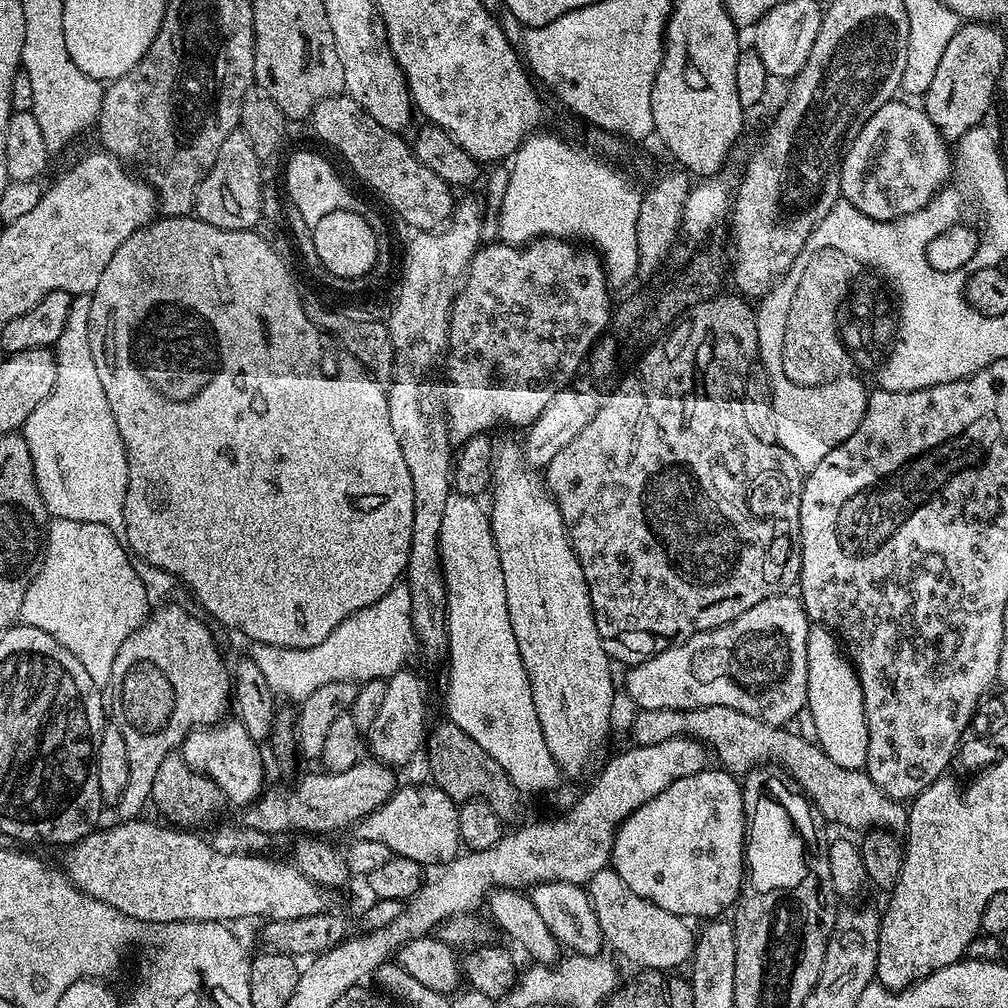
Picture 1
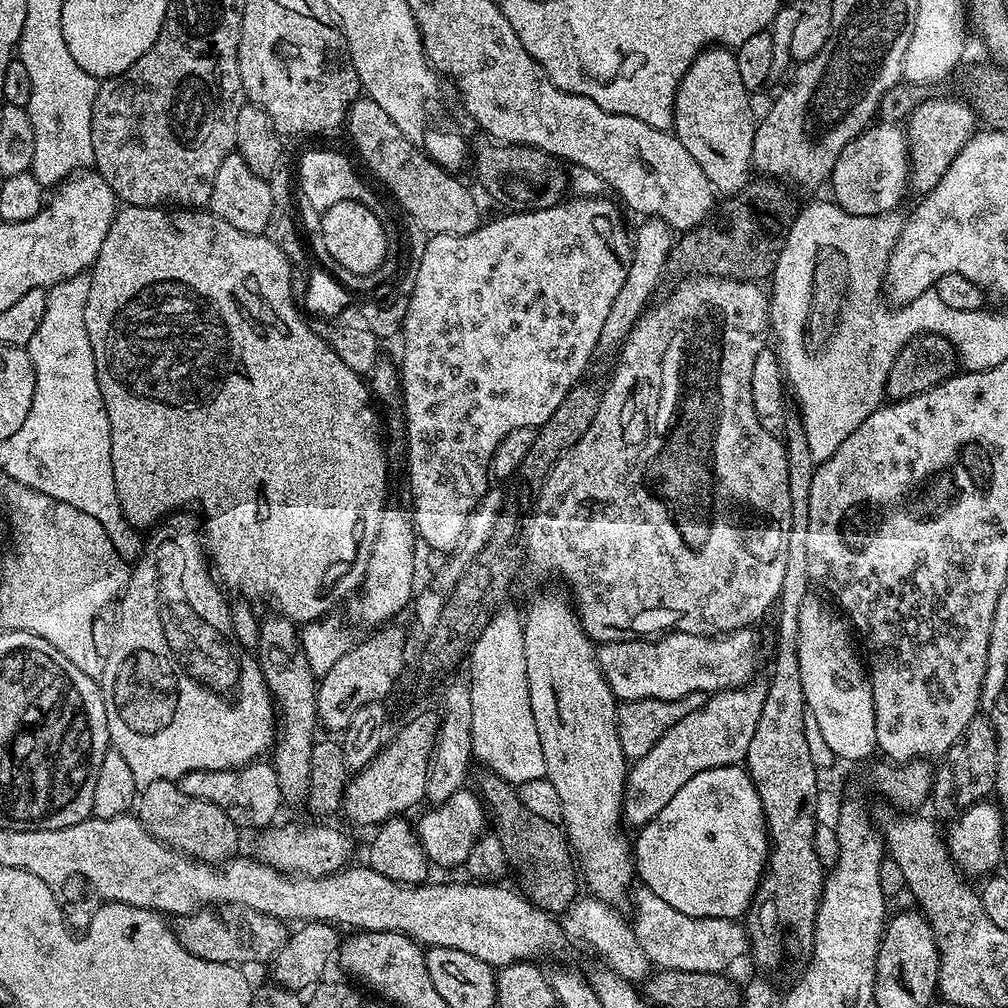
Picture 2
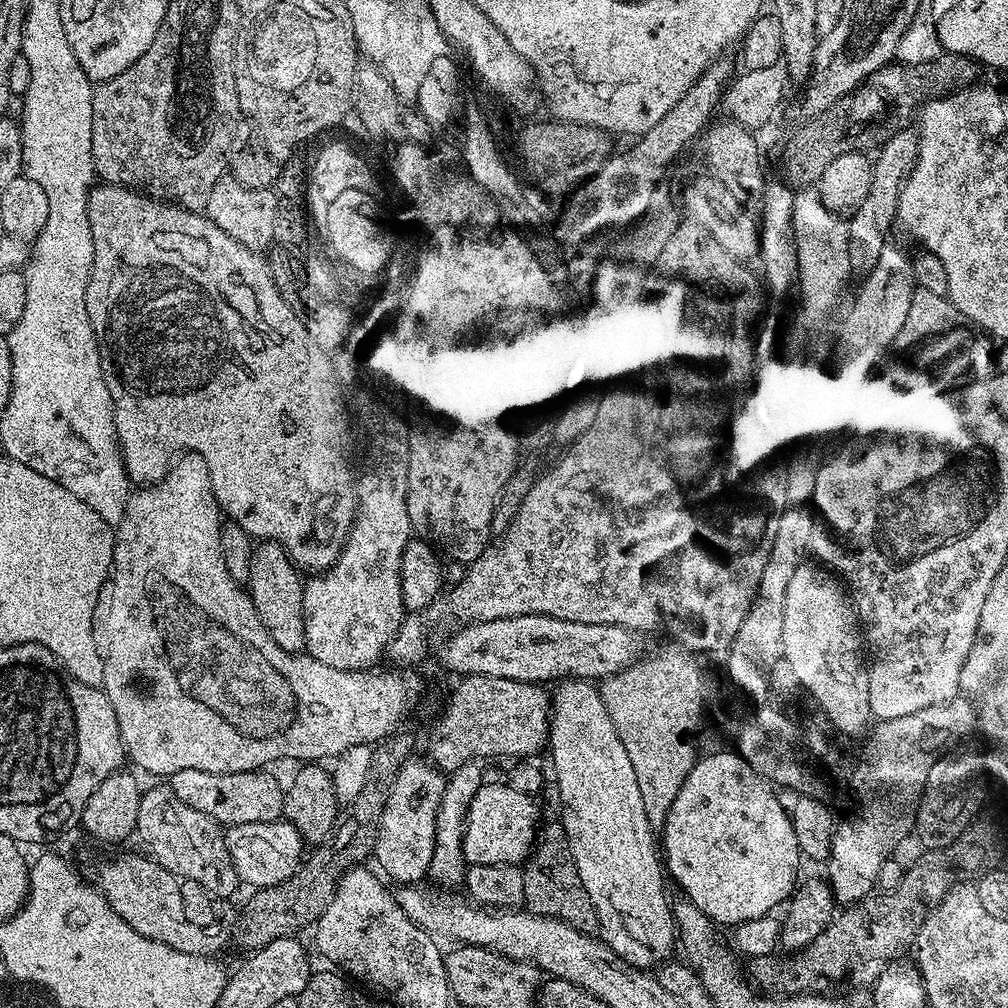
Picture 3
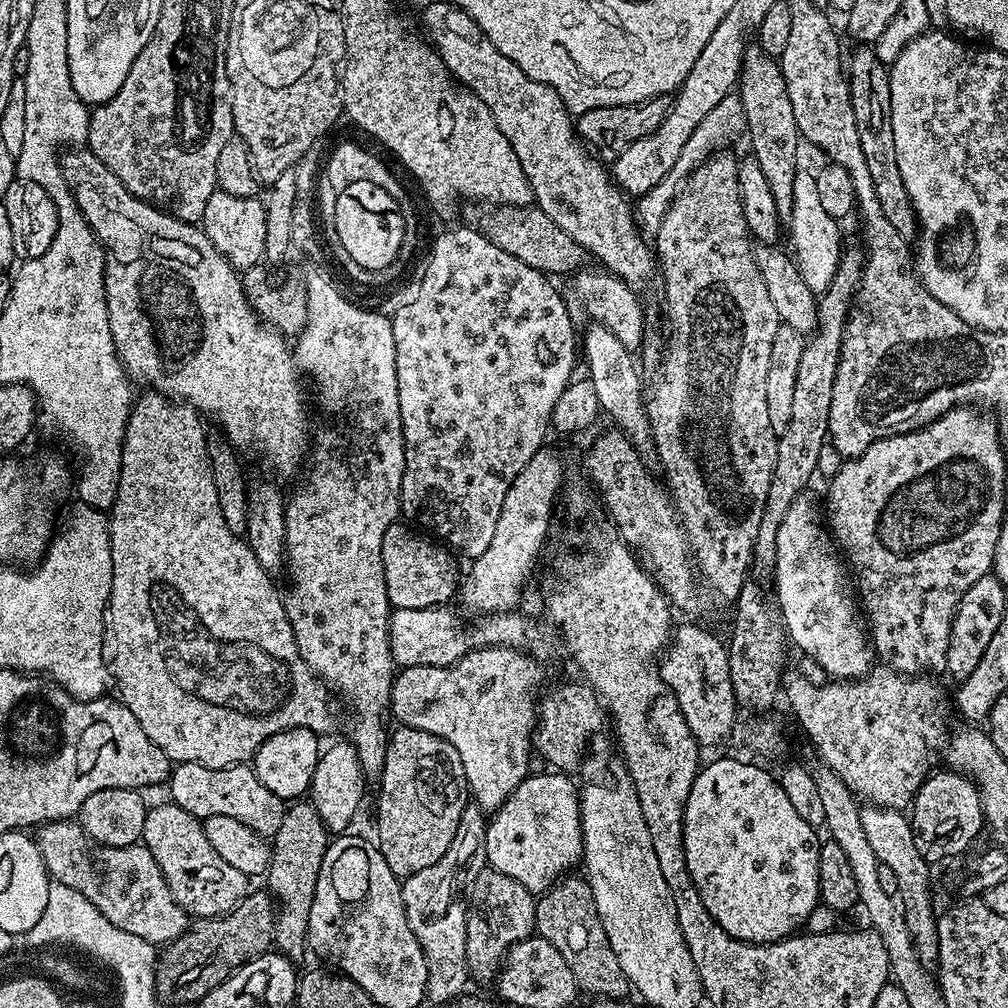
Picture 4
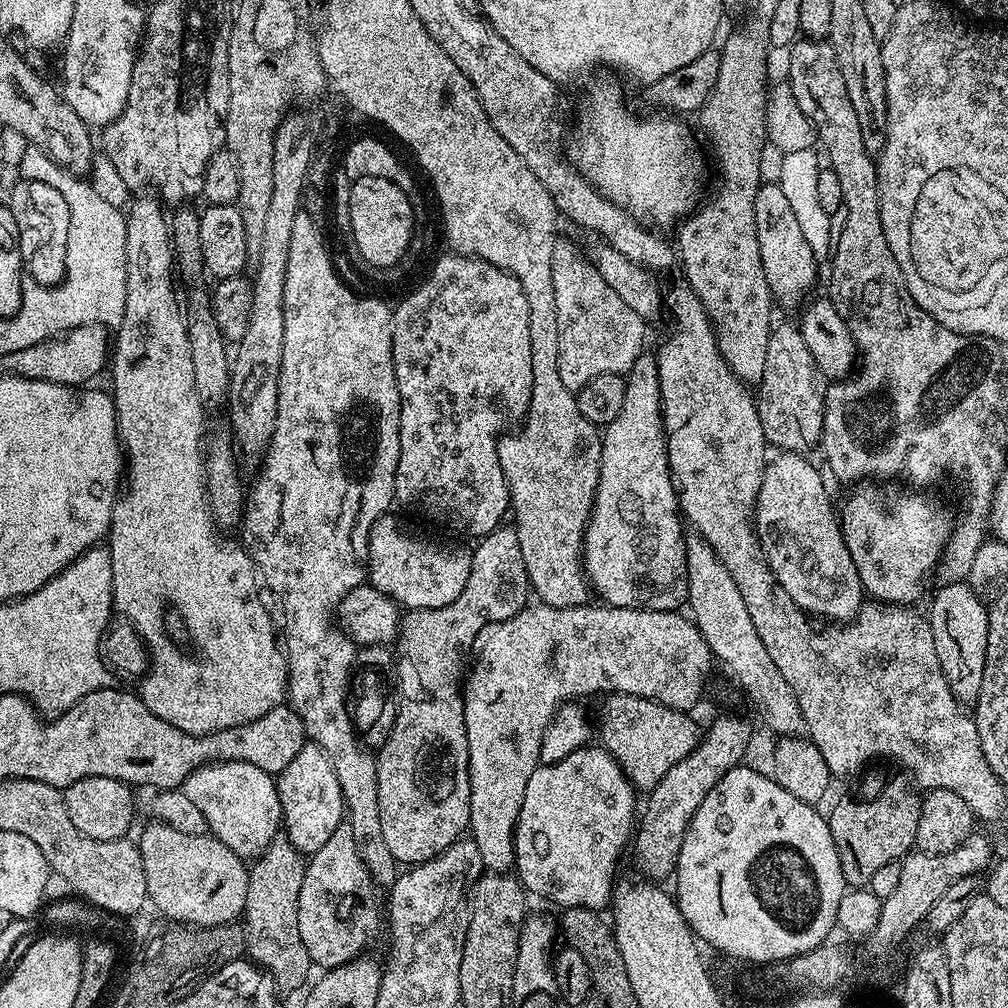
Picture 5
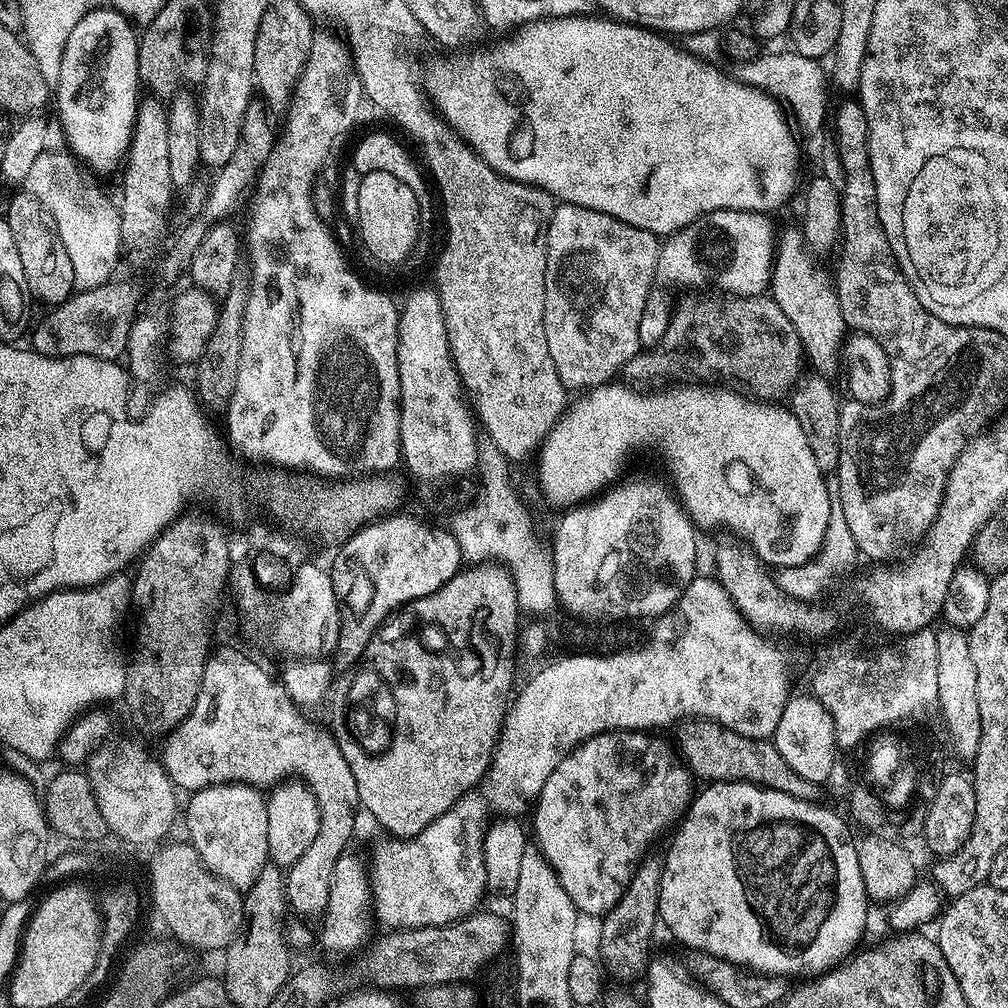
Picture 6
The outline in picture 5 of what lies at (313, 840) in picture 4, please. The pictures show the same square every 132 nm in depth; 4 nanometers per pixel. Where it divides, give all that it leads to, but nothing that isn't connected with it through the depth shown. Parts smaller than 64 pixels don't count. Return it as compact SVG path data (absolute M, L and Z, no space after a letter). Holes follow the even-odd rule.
M277 838L261 856L255 857L253 864L256 865L248 868L246 906L242 917L246 956L257 968L268 973L281 993L303 989L309 983L308 971L314 968L310 954L306 954L306 945L302 943L302 934L298 934L298 893L302 891L305 863L305 857L288 839Z

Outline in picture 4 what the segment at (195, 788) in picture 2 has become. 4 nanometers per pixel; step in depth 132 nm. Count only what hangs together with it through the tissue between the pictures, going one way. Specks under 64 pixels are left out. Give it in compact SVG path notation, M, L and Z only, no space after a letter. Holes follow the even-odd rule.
M198 762L176 764L173 767L166 788L172 791L171 803L182 806L197 818L226 814L226 818L238 818L250 830L265 838L275 836L278 826L282 826L285 801L280 801L280 796L275 787L263 784L256 777L255 768L247 763L235 764L229 768L207 768Z

